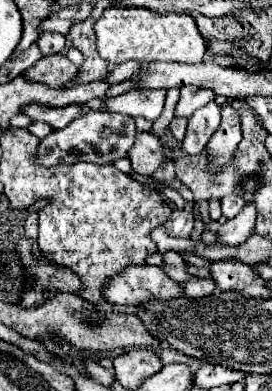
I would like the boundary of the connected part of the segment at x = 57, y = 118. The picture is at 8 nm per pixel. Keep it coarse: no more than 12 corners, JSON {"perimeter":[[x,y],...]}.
{"perimeter":[[30,104],[24,114],[46,122],[58,130],[66,128],[84,106],[42,108]]}

